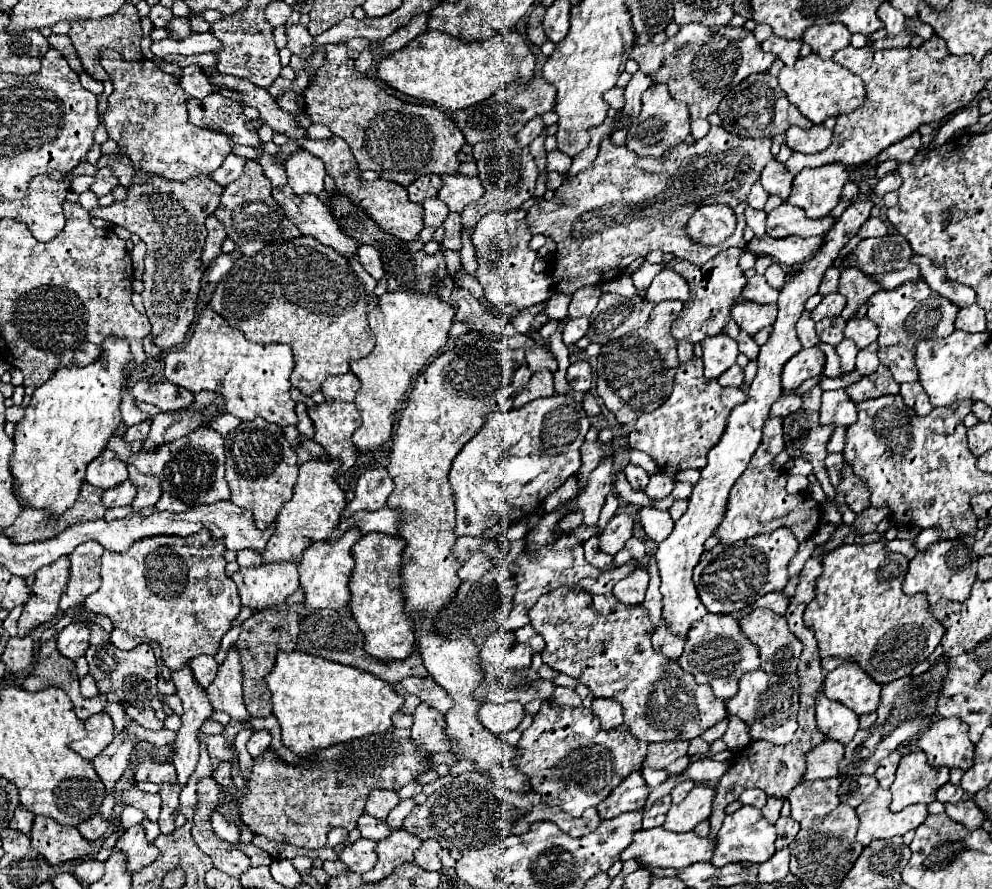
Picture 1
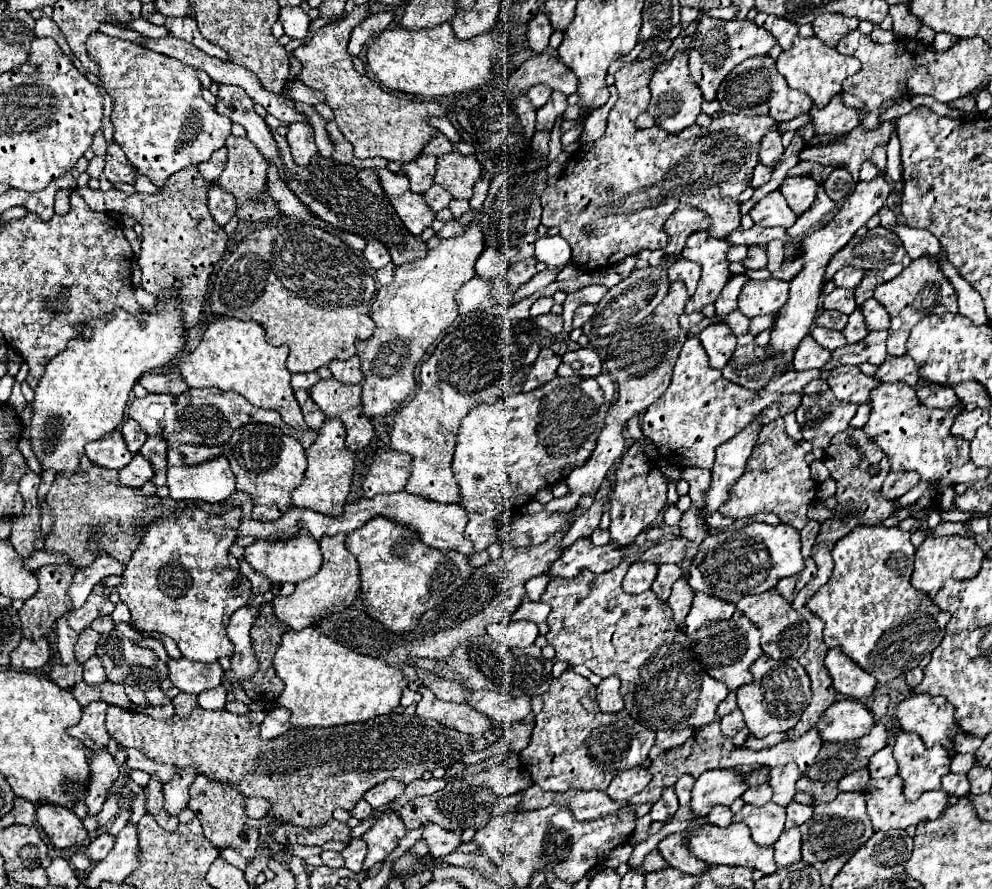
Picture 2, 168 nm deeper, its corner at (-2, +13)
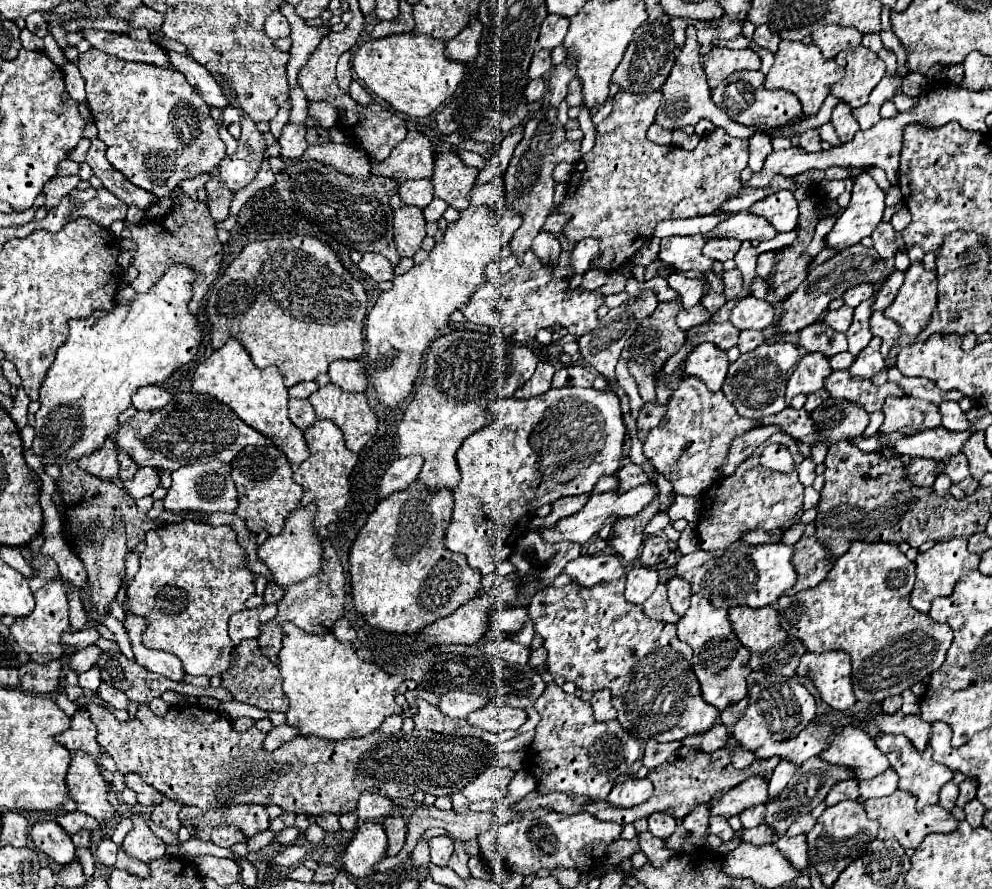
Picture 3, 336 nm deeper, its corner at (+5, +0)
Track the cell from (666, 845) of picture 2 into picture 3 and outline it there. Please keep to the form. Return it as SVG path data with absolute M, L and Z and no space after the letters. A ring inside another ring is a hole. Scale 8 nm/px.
M648 831L638 833L638 845L654 867L664 865L672 857L672 851L664 847L664 841L658 839L658 837L652 837L652 833L648 833Z

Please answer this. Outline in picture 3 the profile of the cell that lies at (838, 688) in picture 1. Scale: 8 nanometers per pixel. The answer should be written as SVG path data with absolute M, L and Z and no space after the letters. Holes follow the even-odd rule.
M806 651L800 657L800 665L796 675L808 677L820 693L820 699L832 709L846 711L852 709L856 699L852 691L850 679L850 657L844 651L828 651L828 653L810 653Z

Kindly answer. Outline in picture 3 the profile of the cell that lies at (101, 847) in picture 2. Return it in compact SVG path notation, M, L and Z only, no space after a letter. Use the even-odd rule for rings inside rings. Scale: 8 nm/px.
M102 839L96 847L96 859L104 867L116 865L116 853L118 853L118 845L112 839Z

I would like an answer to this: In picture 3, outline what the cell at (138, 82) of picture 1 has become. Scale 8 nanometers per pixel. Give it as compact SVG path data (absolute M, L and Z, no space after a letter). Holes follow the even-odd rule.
M90 49L80 55L78 69L86 83L86 101L94 125L98 127L98 139L106 143L106 159L136 187L154 193L156 197L170 197L170 193L186 179L202 173L212 173L226 157L226 145L218 137L218 125L210 115L210 105L196 93L182 73L156 67L148 63L130 63L114 55Z

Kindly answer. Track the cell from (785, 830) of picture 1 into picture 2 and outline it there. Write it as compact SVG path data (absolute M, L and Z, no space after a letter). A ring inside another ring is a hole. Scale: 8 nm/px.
M791 802L787 806L787 822L785 822L785 828L795 828L795 826L801 826L803 822L807 822L813 814L813 808L811 806L805 806L805 804L799 804L799 802Z

